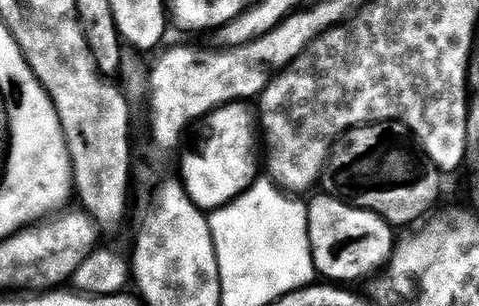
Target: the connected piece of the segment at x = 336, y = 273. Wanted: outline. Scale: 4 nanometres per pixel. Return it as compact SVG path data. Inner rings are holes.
M326 194L318 195L307 204L309 242L316 273L327 282L347 282L343 280L363 280L378 268L386 269L397 243L397 236L391 233L392 225L369 210L354 208Z

